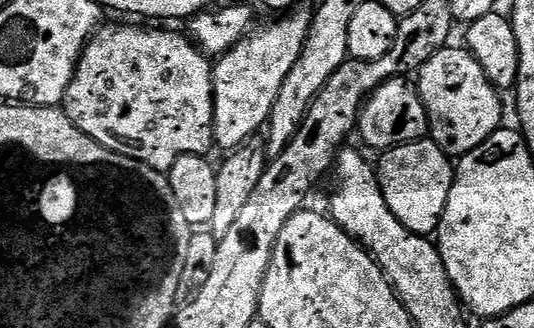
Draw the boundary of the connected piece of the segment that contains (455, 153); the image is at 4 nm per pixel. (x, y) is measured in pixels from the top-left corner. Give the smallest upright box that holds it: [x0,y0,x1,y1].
[416,46,503,158]

